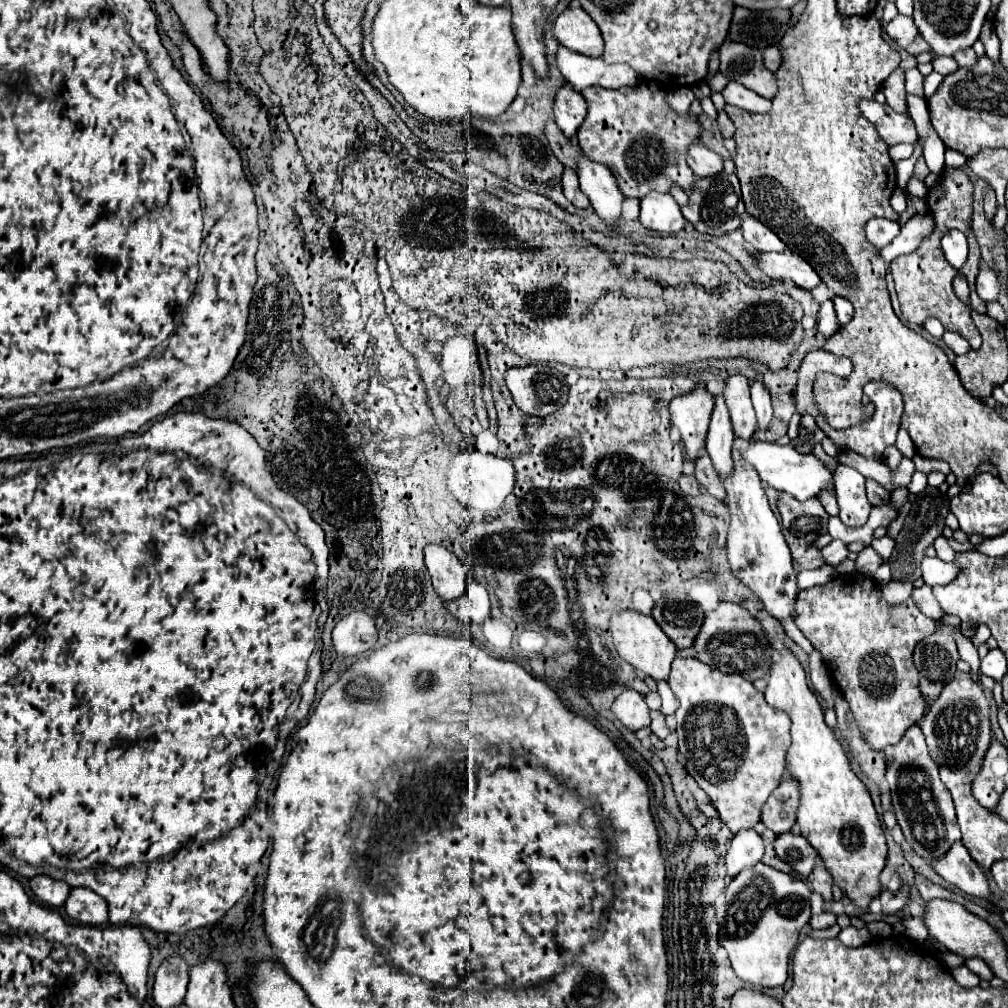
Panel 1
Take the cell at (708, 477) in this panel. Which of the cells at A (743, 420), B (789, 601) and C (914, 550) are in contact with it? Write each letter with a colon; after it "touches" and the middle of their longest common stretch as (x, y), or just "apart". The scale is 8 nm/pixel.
A: apart
B: touches (724, 489)
C: apart

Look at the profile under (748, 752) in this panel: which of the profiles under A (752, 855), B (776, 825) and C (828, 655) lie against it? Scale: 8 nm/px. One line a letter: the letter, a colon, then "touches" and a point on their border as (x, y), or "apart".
A: touches (744, 829)
B: touches (766, 799)
C: apart

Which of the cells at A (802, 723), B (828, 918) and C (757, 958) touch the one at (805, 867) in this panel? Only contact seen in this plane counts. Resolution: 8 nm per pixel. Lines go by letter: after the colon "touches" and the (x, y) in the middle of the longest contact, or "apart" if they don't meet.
A: touches (810, 844)
B: apart
C: touches (800, 878)

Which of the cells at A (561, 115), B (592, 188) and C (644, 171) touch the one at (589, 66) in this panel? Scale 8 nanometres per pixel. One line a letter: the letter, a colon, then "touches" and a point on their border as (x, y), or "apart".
A: touches (573, 87)
B: apart
C: touches (611, 88)

